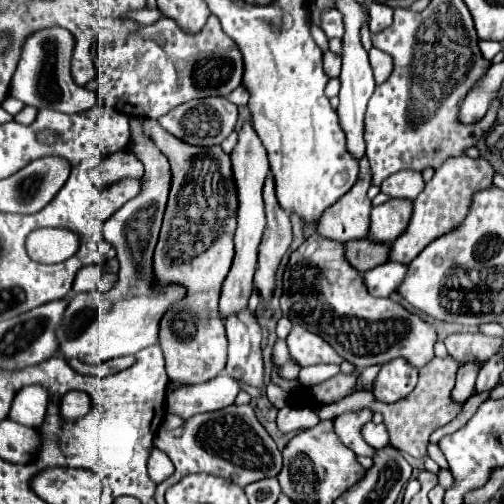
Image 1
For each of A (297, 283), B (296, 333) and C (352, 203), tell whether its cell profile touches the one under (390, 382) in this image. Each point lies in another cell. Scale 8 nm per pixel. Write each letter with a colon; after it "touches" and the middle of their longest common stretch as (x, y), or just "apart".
A: touches (405, 361)
B: apart
C: apart

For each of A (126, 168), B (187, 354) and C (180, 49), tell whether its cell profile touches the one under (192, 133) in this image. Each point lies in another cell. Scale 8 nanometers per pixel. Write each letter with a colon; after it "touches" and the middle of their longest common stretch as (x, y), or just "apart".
A: apart
B: touches (184, 140)
C: touches (191, 100)

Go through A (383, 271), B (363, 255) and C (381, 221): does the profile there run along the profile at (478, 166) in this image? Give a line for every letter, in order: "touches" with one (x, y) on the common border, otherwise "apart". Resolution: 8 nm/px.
A: touches (399, 262)
B: touches (389, 252)
C: touches (407, 226)

